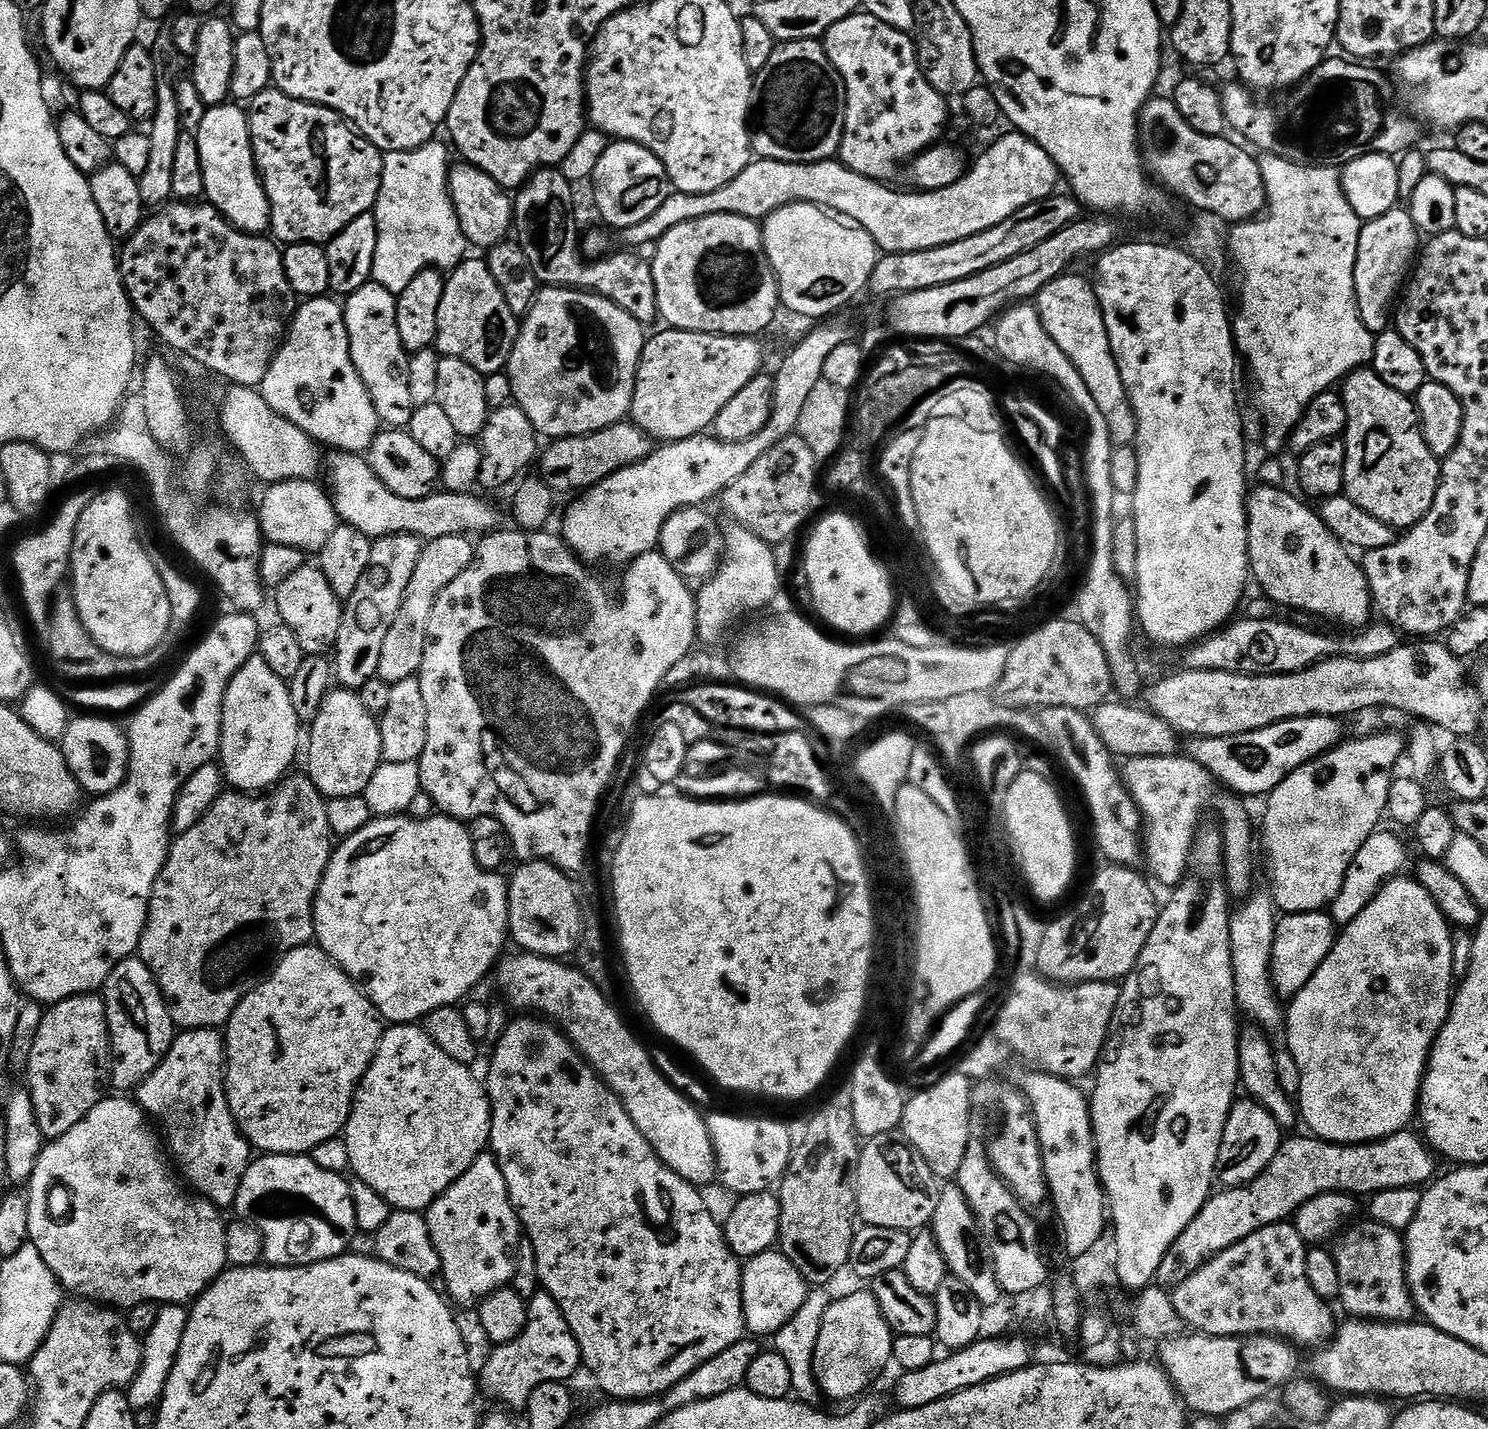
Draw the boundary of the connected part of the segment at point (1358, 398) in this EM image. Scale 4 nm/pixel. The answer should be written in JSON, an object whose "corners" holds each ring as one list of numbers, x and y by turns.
{"corners":[[1368,366,1358,368,1344,377,1342,397,1348,419,1347,431,1342,436,1346,446,1344,492,1351,500,1358,502,1366,514,1374,514,1374,518,1386,522,1392,528,1412,528,1432,508,1440,485,1441,465,1430,446,1426,446,1415,403,1409,397,1398,394,1398,390,1390,390,1390,386,1386,386,1386,382,1382,382,1382,378,1378,378,1378,374]]}

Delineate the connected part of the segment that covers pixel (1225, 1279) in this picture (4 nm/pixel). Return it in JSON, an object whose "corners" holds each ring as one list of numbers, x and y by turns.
{"corners":[[1295,1223,1271,1224,1250,1238,1242,1238,1234,1246,1222,1250,1210,1258,1190,1278,1175,1285,1170,1295,1174,1310,1184,1319,1185,1325,1193,1333,1201,1336,1278,1336,1293,1345,1316,1344,1327,1345,1336,1334,1338,1320,1332,1317,1329,1301,1314,1294,1306,1275,1306,1254,1309,1245,1298,1234]]}

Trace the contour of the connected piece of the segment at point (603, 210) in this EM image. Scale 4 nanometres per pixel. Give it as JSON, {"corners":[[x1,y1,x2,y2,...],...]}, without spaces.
{"corners":[[616,140,605,147,597,168,593,170,590,185,596,195,596,208,601,218,617,230,646,222,646,218,650,218,650,214,654,214,654,210,658,210,673,191,666,166,662,166,662,162,650,150,629,140]]}

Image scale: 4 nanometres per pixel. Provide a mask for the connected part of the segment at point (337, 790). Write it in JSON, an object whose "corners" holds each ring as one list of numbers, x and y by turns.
{"corners":[[337,687,329,691,315,720,311,721,312,737,307,737,308,768,306,774,325,798,363,796,370,778,382,763,380,721,373,716,355,691]]}

